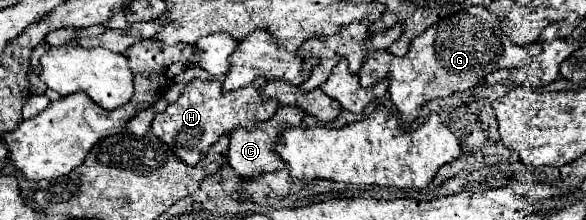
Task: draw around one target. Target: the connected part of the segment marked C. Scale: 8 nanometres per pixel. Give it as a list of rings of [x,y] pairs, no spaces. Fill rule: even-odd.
[[[280,107],[272,119],[264,121],[264,123],[258,123],[256,129],[248,131],[248,129],[236,129],[232,135],[230,135],[230,149],[228,149],[228,163],[230,167],[238,173],[238,177],[242,179],[252,179],[252,177],[258,177],[258,175],[264,175],[264,173],[272,173],[272,171],[280,171],[284,169],[284,161],[280,159],[280,155],[276,155],[274,151],[274,145],[276,145],[276,135],[280,131],[284,131],[286,127],[300,127],[302,125],[302,119],[304,119],[304,113],[296,107]]]

